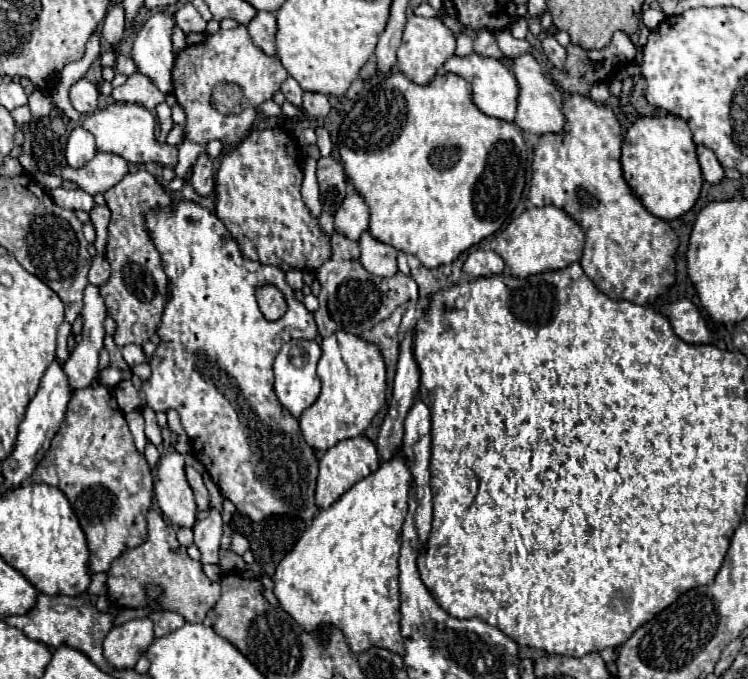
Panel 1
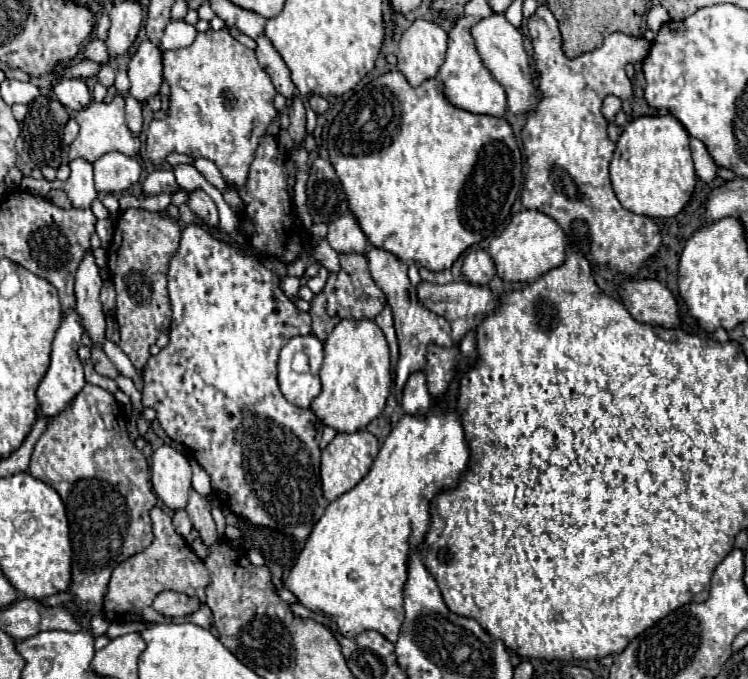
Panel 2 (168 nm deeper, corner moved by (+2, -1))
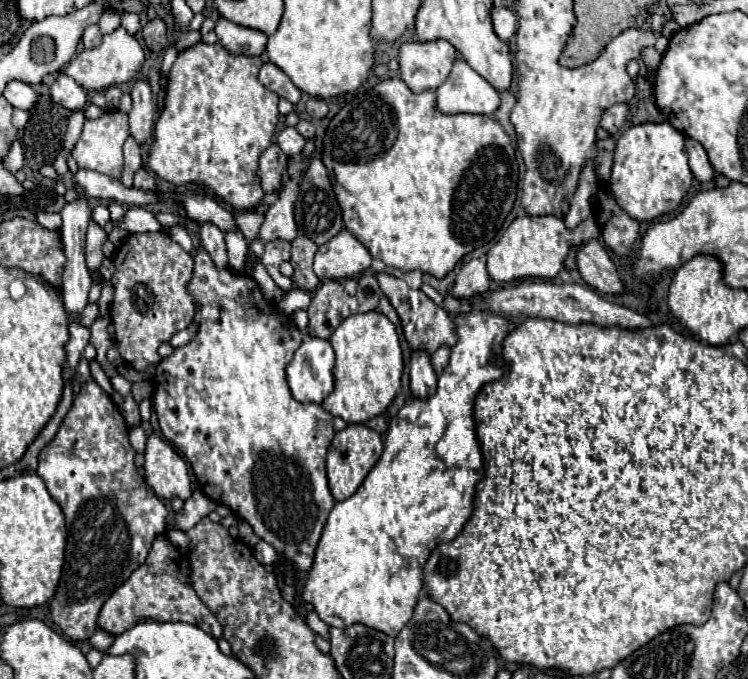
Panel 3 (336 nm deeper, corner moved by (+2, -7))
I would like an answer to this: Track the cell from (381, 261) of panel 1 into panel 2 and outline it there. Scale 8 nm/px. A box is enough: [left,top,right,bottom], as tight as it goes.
[366,247,454,399]

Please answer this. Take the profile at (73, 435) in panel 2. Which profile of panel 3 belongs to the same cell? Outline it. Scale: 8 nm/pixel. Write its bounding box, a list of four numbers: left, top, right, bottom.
[38,379,166,641]

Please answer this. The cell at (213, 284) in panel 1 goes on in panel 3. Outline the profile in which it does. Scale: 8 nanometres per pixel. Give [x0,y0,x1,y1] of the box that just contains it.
[152,249,336,571]

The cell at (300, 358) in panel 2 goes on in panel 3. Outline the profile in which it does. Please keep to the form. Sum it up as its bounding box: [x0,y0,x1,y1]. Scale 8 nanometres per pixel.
[286,337,334,403]

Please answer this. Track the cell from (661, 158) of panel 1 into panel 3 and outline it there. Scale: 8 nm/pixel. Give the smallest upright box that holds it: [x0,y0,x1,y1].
[608,123,692,221]

